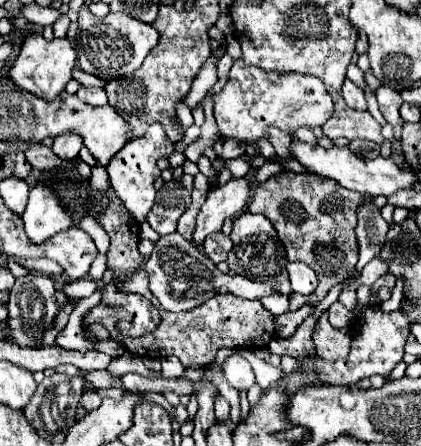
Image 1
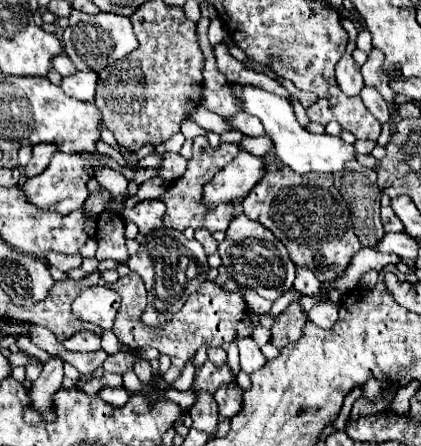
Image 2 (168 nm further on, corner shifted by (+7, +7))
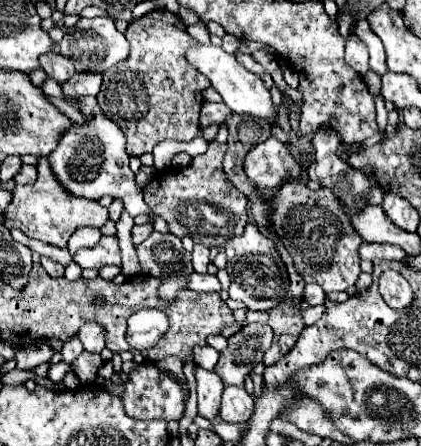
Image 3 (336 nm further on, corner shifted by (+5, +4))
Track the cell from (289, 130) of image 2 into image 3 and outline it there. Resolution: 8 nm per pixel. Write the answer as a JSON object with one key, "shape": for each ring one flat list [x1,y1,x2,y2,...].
{"shape":[[194,45,186,51,186,59,188,63,200,71,210,83,212,87,222,95,222,101,234,111,234,113,248,113,248,115,258,115,264,119,274,119,274,105,270,99,270,91,264,87,262,79,254,73,250,73,248,69,244,69,234,55,226,53,222,47,214,47,214,45]]}

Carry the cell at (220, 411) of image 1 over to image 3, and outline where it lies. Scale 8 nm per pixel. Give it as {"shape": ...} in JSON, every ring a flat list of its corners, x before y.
{"shape":[[226,387,222,393,220,417,228,423,244,423,254,413,254,399,244,387]]}

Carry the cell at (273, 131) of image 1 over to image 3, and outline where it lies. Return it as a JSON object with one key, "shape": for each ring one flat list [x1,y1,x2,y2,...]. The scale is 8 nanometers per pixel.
{"shape":[[204,103,202,109,200,109,200,119,198,119,198,125,200,129,212,125,212,123,224,123,226,115,230,113,230,109,224,105,224,103]]}

